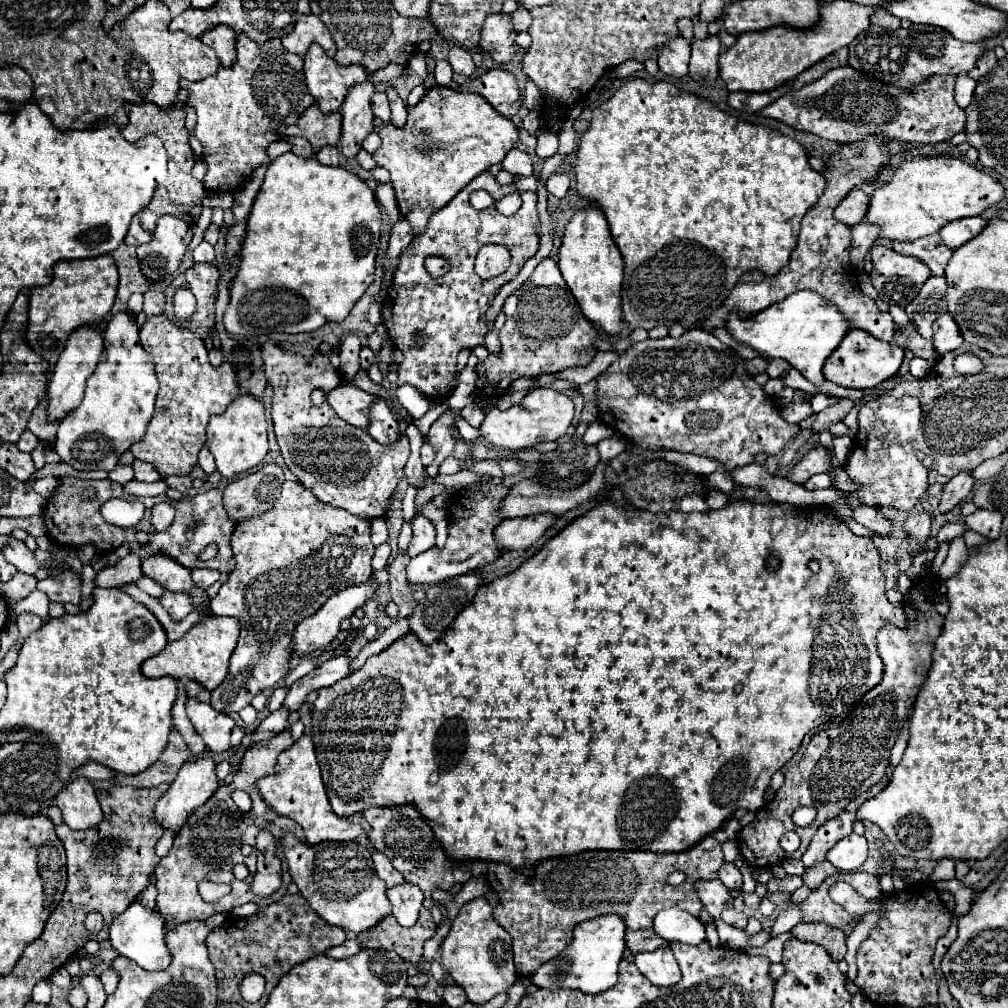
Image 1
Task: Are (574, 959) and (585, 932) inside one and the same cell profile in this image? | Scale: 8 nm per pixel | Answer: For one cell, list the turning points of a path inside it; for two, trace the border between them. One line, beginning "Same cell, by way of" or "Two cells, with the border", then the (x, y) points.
Same cell, by way of (581, 946)

